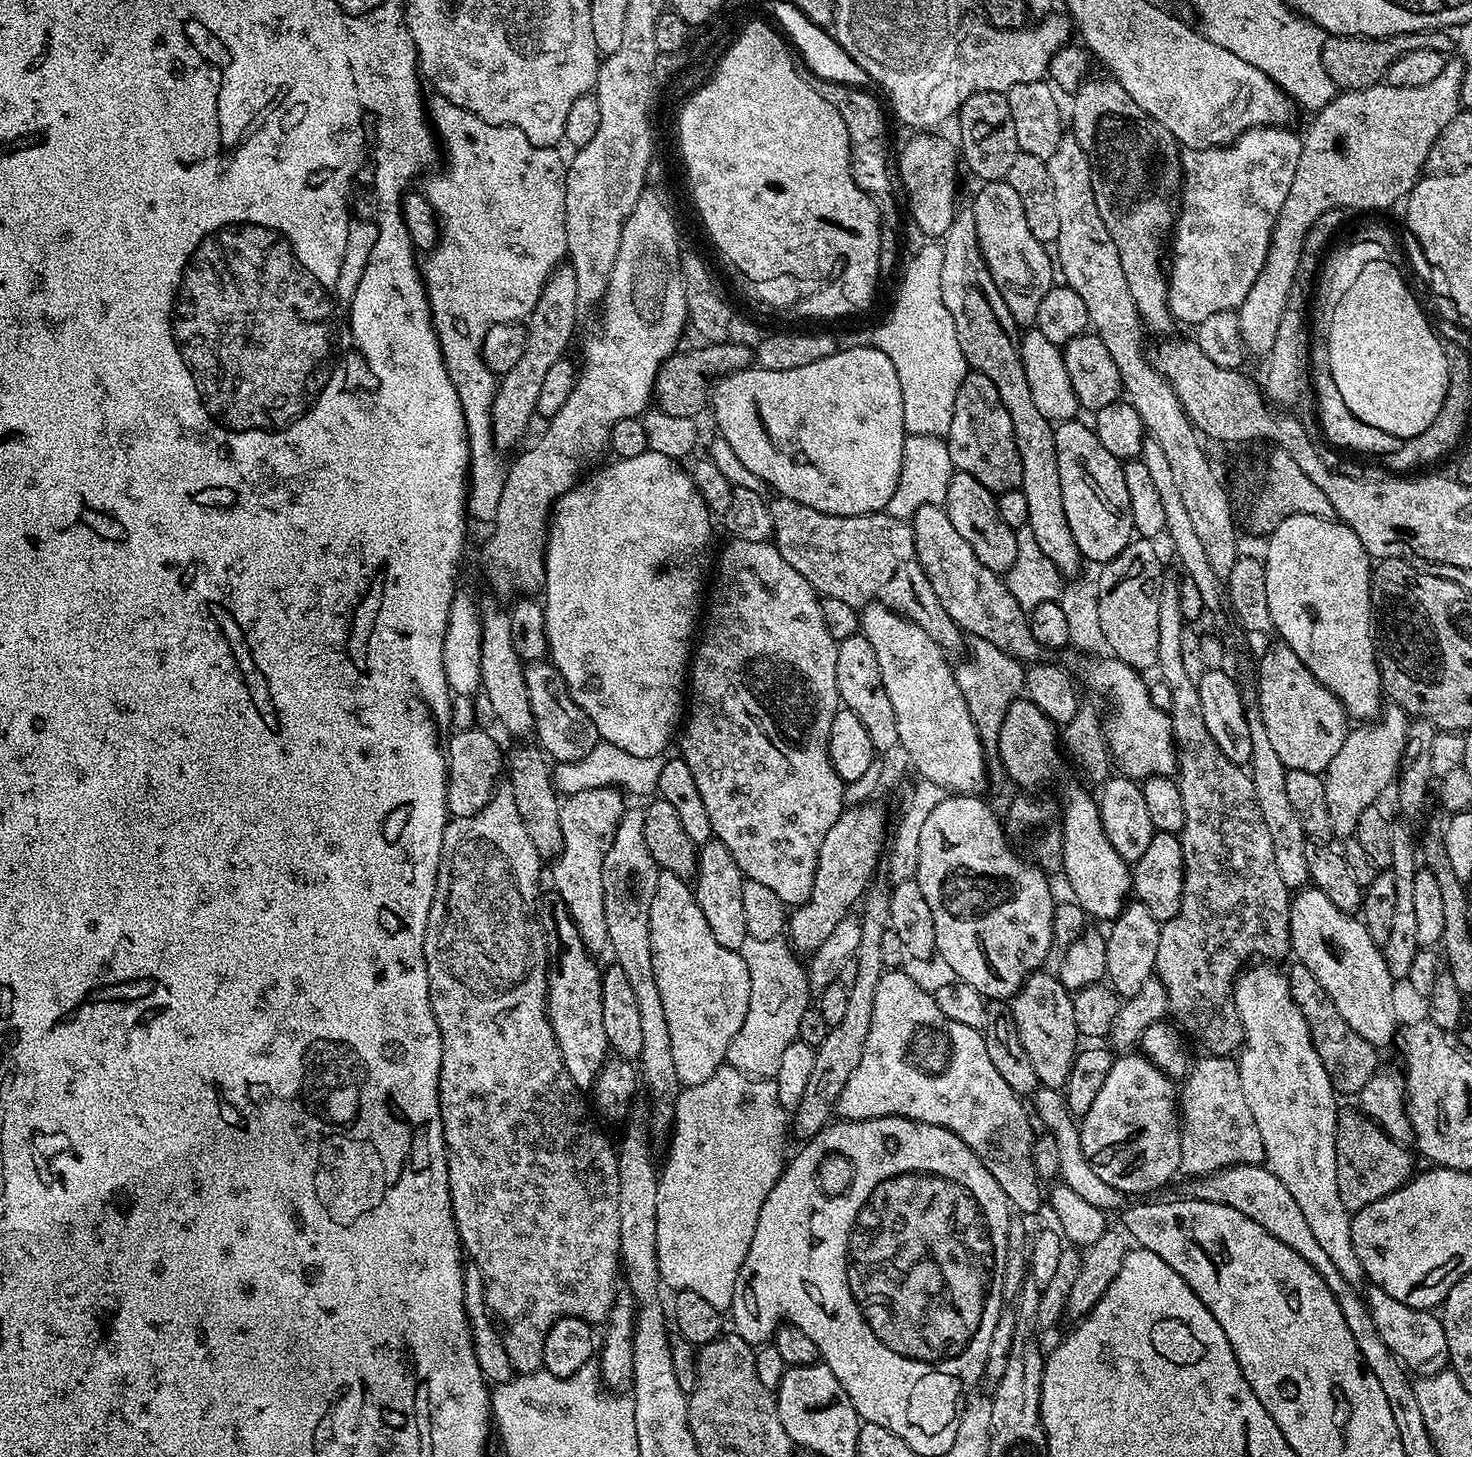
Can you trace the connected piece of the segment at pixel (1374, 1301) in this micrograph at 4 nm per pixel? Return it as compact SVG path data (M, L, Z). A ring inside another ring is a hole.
M1372 1286L1369 1289L1366 1292L1366 1303L1370 1318L1374 1318L1374 1326L1378 1334L1382 1334L1382 1342L1390 1346L1392 1353L1400 1359L1400 1363L1409 1373L1421 1377L1445 1371L1449 1362L1443 1319L1435 1311L1423 1306L1415 1308L1408 1300L1394 1298L1387 1287Z

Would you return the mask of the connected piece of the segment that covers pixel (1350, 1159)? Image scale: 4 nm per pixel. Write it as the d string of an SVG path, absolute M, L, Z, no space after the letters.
M1355 1107L1336 1117L1336 1161L1338 1162L1338 1195L1350 1214L1361 1212L1370 1202L1386 1198L1414 1175L1412 1156L1405 1145L1394 1142L1373 1120Z

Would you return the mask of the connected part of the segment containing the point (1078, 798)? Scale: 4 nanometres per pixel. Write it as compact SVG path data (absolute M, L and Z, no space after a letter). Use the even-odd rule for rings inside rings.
M1072 788L1068 801L1062 804L1062 831L1064 834L1064 855L1062 873L1072 887L1071 895L1089 917L1111 922L1120 915L1132 892L1132 874L1129 861L1123 860L1110 846L1110 838L1102 830L1100 805L1084 788Z

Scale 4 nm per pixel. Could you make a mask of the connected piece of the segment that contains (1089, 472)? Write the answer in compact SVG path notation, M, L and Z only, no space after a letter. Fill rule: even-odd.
M1073 418L1055 425L1056 437L1054 438L1054 446L1056 447L1056 457L1058 458L1058 482L1062 482L1062 507L1066 510L1066 522L1070 522L1070 534L1074 534L1074 542L1078 542L1078 550L1081 557L1085 561L1093 560L1096 566L1103 566L1109 564L1118 554L1122 554L1122 550L1134 539L1132 515L1130 514L1130 494L1126 490L1126 478L1124 477L1124 464L1122 461L1114 458L1114 454L1110 454L1110 450L1106 450L1106 446L1102 446L1102 442L1098 442L1095 431L1089 425L1087 428L1086 425L1079 424L1078 421L1079 419Z

